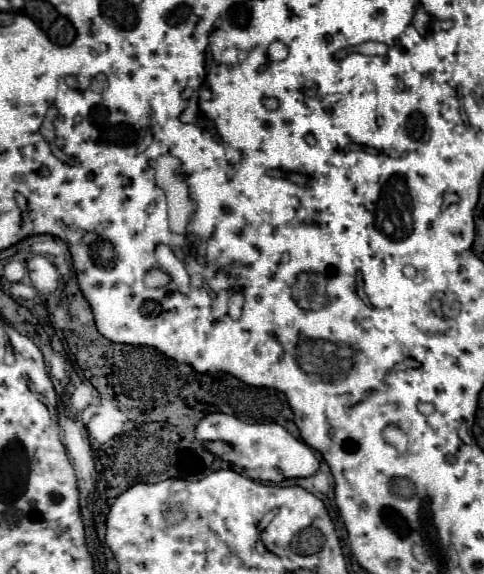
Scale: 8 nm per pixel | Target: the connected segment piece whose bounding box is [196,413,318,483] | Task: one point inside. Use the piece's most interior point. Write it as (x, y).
(252, 441)

